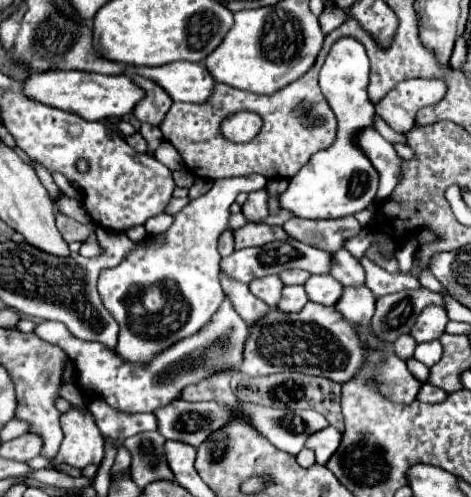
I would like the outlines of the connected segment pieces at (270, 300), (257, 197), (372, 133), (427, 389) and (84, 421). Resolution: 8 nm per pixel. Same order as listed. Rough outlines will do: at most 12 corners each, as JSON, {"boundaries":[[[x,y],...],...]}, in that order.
{"boundaries":[[[264,276],[248,284],[256,298],[274,308],[284,284],[278,276]],[[266,190],[250,192],[242,214],[248,222],[268,216]],[[374,128],[356,134],[358,148],[380,174],[378,200],[398,184],[400,158]],[[422,384],[418,402],[428,404],[442,402],[446,392],[432,386]],[[90,412],[62,414],[64,440],[54,462],[98,466],[104,438]]]}

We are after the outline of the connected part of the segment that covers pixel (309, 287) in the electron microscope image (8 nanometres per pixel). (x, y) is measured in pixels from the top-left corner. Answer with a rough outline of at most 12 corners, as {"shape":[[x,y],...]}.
{"shape":[[310,276],[308,300],[334,306],[344,290],[332,276]]}

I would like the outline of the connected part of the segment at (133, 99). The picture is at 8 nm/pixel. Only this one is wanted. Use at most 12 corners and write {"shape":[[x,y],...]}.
{"shape":[[32,72],[22,94],[90,122],[132,112],[126,76]]}

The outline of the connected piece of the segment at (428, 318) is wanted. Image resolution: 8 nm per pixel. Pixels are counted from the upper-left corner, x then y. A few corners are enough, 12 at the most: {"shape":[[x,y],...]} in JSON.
{"shape":[[428,306],[412,328],[412,338],[438,340],[446,332],[446,310]]}

